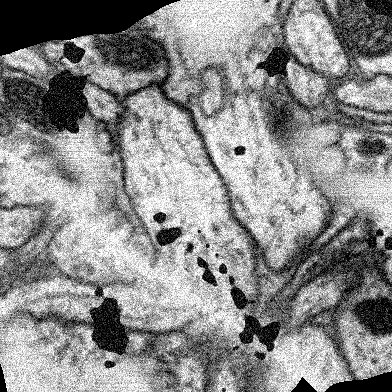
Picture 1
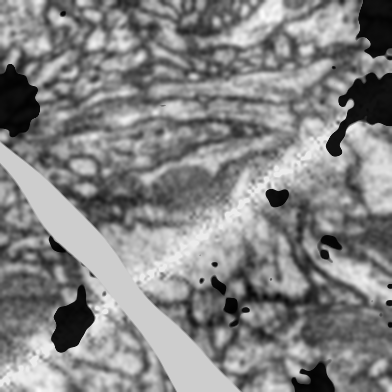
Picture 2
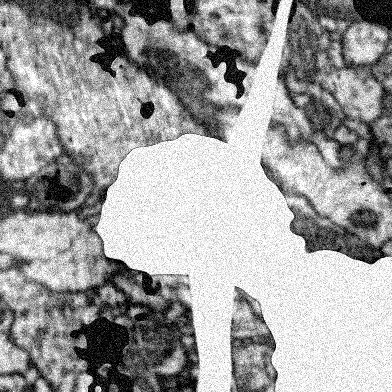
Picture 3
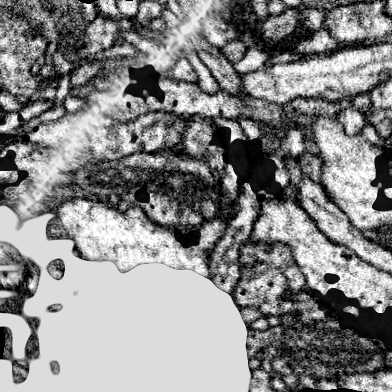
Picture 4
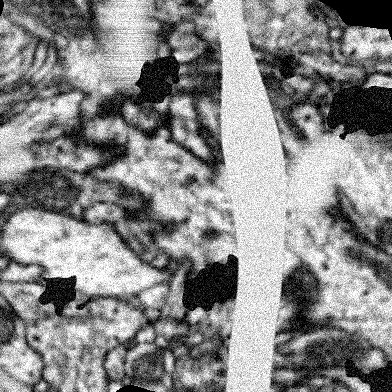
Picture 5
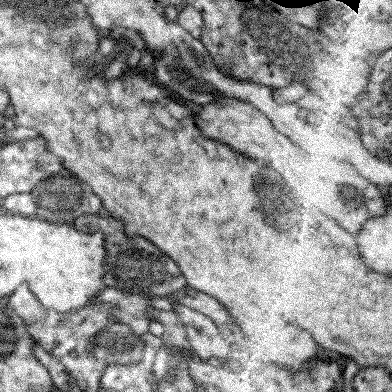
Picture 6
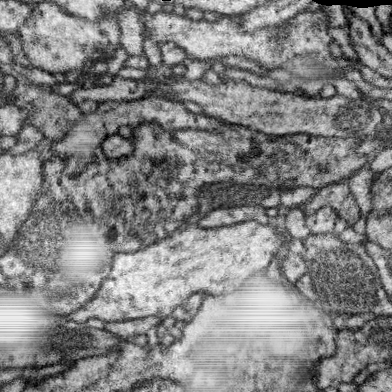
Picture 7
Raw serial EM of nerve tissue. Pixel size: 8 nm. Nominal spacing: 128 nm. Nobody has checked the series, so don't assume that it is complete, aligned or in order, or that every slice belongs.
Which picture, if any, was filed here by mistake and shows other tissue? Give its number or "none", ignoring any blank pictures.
1

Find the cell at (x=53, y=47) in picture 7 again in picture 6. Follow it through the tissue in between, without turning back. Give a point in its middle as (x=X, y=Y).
(x=377, y=37)

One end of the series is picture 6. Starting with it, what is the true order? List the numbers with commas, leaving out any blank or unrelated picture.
6, 3, 5, 4, 2, 7

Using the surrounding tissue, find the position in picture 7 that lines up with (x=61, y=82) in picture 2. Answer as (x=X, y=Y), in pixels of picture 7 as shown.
(x=332, y=78)

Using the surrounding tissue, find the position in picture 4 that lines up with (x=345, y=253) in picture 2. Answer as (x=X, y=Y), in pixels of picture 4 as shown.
(x=350, y=270)

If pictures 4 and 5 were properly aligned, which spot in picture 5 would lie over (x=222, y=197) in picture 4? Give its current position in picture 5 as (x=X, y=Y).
(x=195, y=203)

